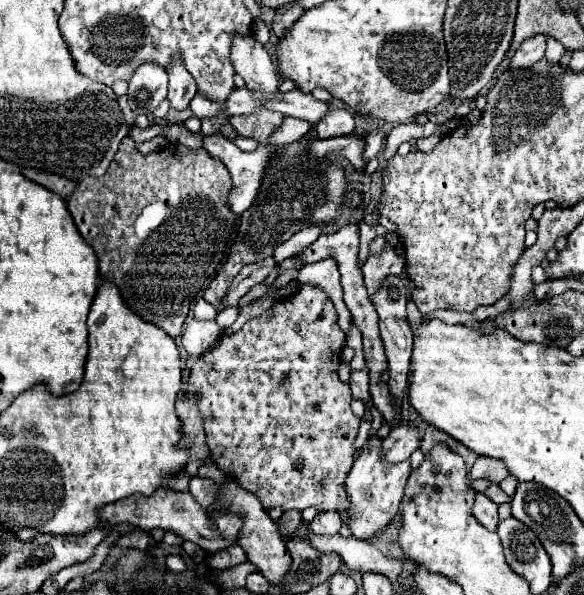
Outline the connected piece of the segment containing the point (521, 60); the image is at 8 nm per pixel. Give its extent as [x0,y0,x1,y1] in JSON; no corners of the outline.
[508,36,546,70]

